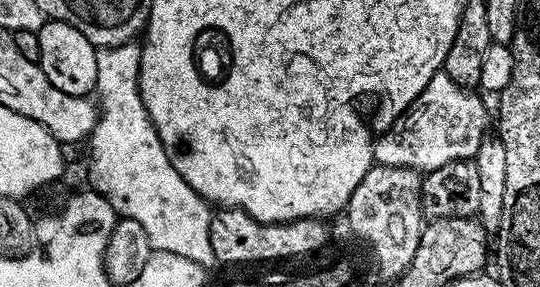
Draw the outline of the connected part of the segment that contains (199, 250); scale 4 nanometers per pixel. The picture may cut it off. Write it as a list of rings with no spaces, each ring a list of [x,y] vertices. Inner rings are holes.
[[[138,43],[119,44],[117,47],[96,49],[97,58],[97,104],[99,111],[96,117],[94,130],[87,140],[87,146],[91,150],[91,162],[89,164],[88,184],[94,191],[104,197],[108,207],[117,212],[122,219],[137,222],[146,237],[152,251],[180,254],[183,258],[189,258],[204,268],[216,265],[213,248],[209,241],[209,222],[212,209],[208,201],[197,195],[189,186],[176,168],[168,152],[152,124],[139,92],[139,68],[140,50]]]

